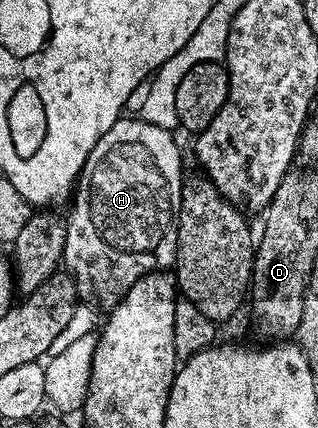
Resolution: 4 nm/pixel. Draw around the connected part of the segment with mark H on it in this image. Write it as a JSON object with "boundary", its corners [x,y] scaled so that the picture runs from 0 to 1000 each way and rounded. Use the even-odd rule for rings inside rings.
{"boundary":[[[384,273],[311,320],[299,348],[270,367],[267,397],[248,411],[223,465],[230,495],[211,502],[198,598],[201,631],[226,643],[252,706],[286,708],[308,722],[352,722],[425,657],[478,633],[547,621],[575,407],[569,353],[544,322],[547,308],[500,301],[500,292],[453,287],[437,273]]]}

